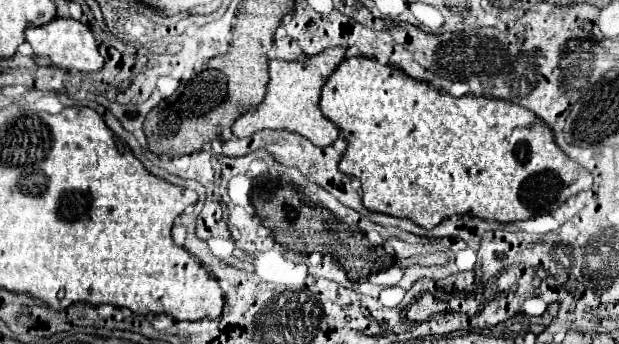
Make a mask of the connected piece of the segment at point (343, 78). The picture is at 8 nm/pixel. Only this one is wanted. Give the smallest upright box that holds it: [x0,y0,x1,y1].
[320,59,592,229]

